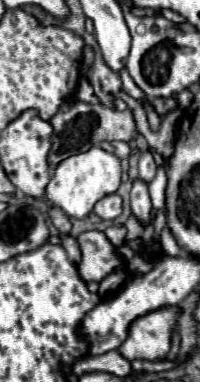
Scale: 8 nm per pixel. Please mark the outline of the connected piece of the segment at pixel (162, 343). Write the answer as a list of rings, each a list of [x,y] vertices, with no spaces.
[[[167,307],[159,309],[159,313],[149,313],[147,317],[139,317],[135,325],[131,325],[131,333],[127,341],[119,347],[119,353],[127,359],[145,359],[157,361],[169,353],[171,347],[171,331],[177,323],[177,309]]]

